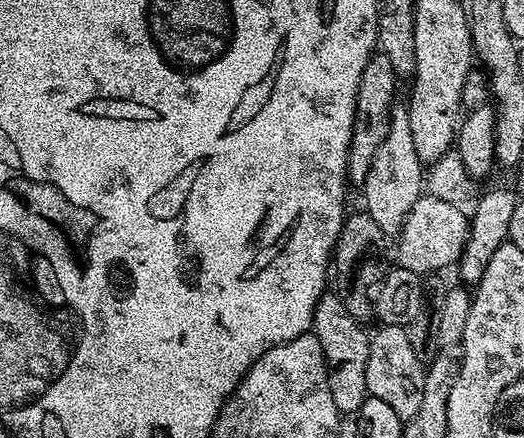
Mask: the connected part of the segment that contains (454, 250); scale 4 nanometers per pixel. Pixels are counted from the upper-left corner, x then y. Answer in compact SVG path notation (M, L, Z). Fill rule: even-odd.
M423 194L417 199L415 206L411 206L401 227L399 239L396 241L396 263L418 274L437 272L440 268L452 269L460 260L468 237L469 216L464 207L443 202L443 198Z

